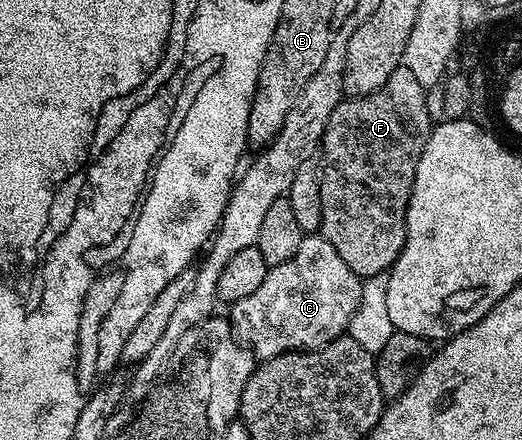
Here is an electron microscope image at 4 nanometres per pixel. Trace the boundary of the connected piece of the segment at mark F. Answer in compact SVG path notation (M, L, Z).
M403 66L397 68L395 74L391 74L391 78L387 78L387 82L383 82L383 86L379 86L379 90L375 90L366 96L351 96L341 99L339 106L335 106L335 110L331 113L331 118L327 122L325 137L319 145L321 197L323 198L323 218L321 219L320 235L324 236L327 242L331 242L331 246L335 246L335 250L339 253L339 258L343 258L343 262L347 262L347 266L351 266L354 274L362 278L388 273L389 269L393 267L393 264L399 258L399 254L405 251L407 206L410 203L409 199L413 191L415 174L418 172L419 158L423 154L423 150L427 148L427 138L431 131L431 123L429 124L429 100L425 96L428 96L427 90L419 82L419 78L415 78L415 74L411 74L411 70L407 70Z

